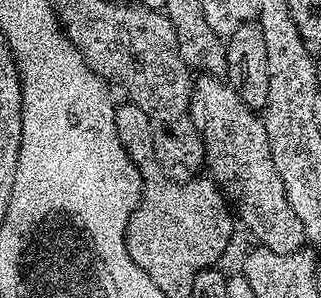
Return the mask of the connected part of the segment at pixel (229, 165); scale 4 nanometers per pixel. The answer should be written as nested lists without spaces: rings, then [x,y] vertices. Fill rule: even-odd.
[[[200,74],[194,80],[191,92],[191,116],[199,136],[203,139],[203,158],[210,178],[219,184],[219,190],[227,196],[238,222],[247,226],[249,234],[260,247],[268,247],[273,253],[293,253],[301,251],[305,246],[305,236],[301,217],[293,213],[293,205],[289,205],[289,197],[285,193],[285,185],[273,165],[273,153],[269,153],[269,137],[265,133],[262,118],[239,95],[234,87],[214,74]]]

